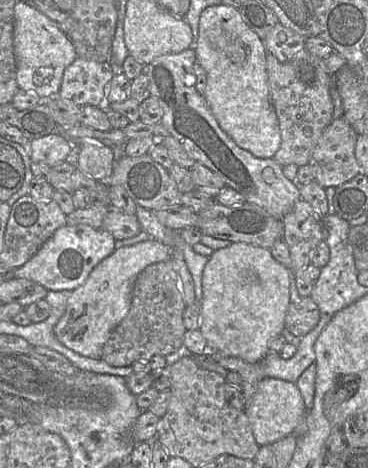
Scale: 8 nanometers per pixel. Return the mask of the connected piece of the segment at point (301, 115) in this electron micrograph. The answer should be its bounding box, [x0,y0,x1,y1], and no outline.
[266,48,334,167]

